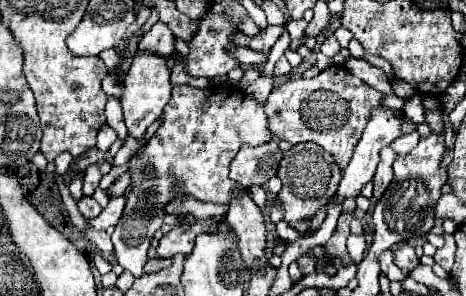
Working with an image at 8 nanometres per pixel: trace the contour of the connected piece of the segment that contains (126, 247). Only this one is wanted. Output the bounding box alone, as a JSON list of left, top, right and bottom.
[111,85,273,277]

